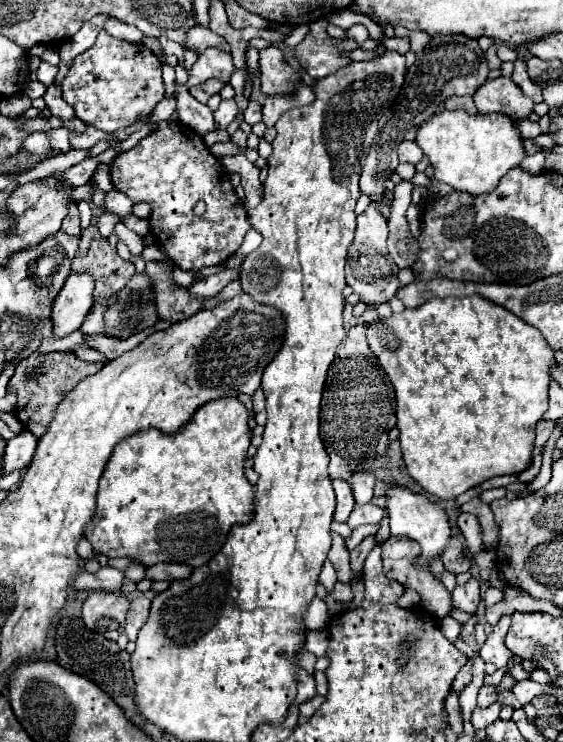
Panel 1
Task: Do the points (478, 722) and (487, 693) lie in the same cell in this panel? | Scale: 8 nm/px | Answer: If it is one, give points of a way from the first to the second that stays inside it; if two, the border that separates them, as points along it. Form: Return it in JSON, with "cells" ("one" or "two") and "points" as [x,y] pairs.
{"cells":"two","points":[[477,707],[486,708],[492,706],[496,701]]}

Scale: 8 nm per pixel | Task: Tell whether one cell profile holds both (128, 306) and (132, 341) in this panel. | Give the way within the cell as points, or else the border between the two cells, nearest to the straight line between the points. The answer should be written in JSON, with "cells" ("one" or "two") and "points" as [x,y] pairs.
{"cells":"two","points":[[106,335],[127,339],[135,334],[135,332],[140,332],[145,328],[149,328],[149,326],[153,326],[159,320]]}

